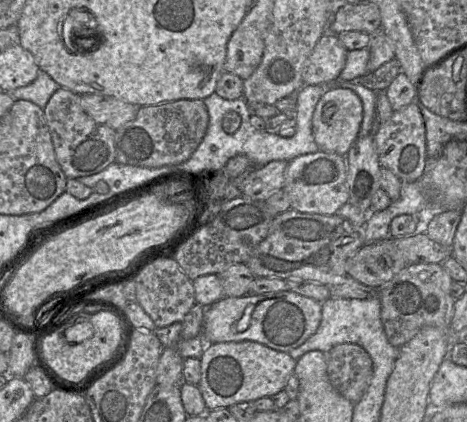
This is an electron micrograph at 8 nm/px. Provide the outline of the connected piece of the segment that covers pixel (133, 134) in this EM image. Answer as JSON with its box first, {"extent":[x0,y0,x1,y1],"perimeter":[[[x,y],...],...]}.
{"extent":[115,99,208,168],"perimeter":[[[201,99],[139,107],[132,121],[115,130],[115,161],[149,168],[183,163],[201,143],[208,122],[208,111]]]}

